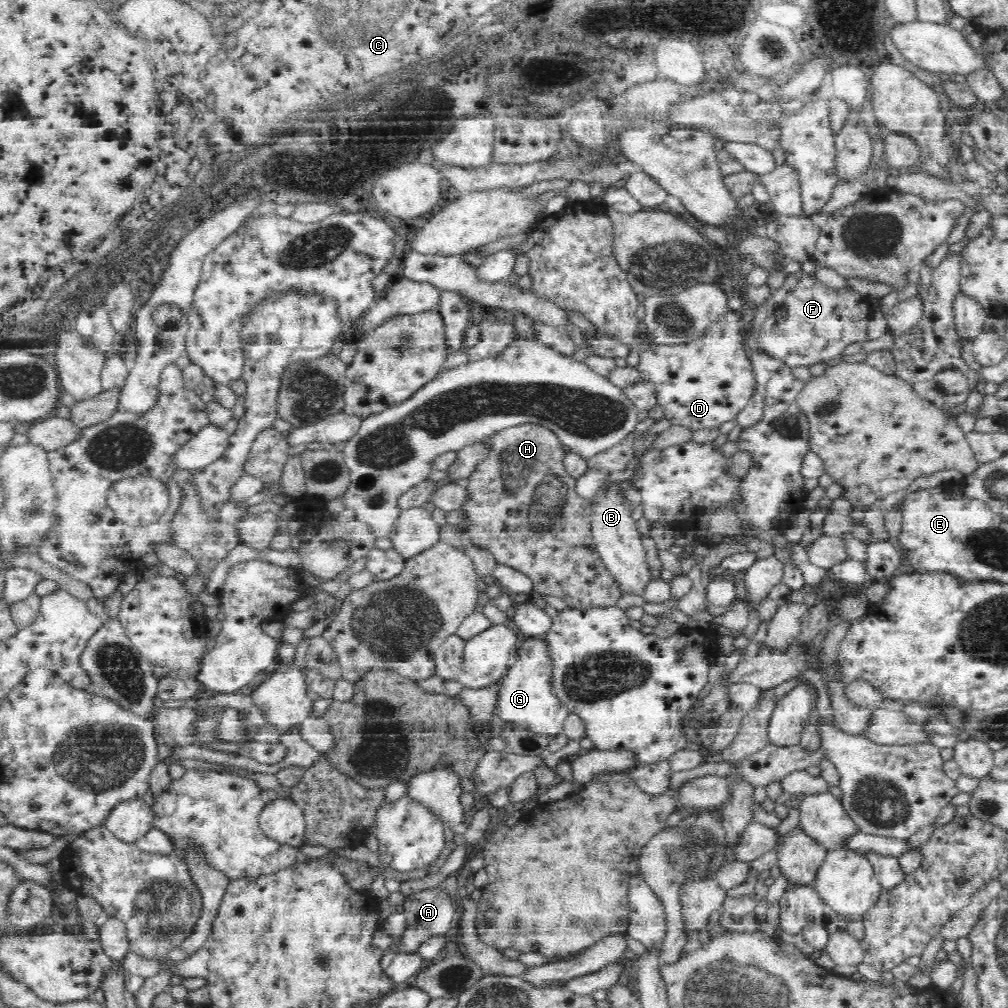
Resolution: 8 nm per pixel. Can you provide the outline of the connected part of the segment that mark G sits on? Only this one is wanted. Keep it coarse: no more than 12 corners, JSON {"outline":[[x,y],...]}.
{"outline":[[522,641],[500,682],[500,719],[549,738],[571,713],[552,651]]}

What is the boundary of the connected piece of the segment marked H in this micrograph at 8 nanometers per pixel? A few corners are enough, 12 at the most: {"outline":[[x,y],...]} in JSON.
{"outline":[[556,435],[483,442],[462,544],[566,610],[624,588],[596,552]]}

